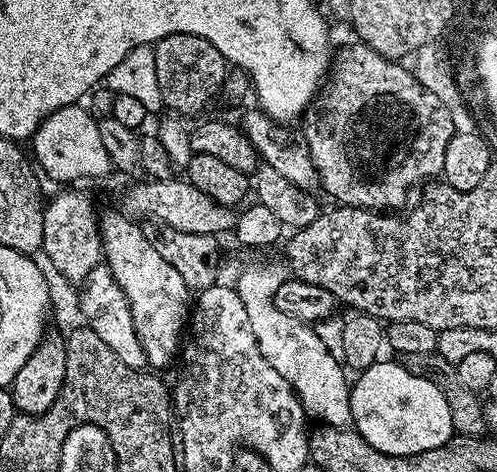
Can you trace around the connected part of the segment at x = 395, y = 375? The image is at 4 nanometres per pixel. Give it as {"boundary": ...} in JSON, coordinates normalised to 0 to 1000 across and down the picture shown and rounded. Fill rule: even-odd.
{"boundary":[[[777,763],[753,767],[744,780],[728,786],[728,790],[724,790],[716,801],[722,803],[718,803],[716,809],[712,803],[710,816],[706,818],[706,890],[710,907],[726,922],[728,928],[732,928],[732,932],[742,941],[751,941],[751,949],[759,949],[759,958],[775,958],[783,966],[831,966],[839,958],[863,958],[863,949],[887,949],[887,941],[895,941],[903,930],[907,930],[907,926],[911,926],[915,900],[907,888],[903,856],[895,847],[891,833],[887,833],[885,826],[869,814],[865,801],[849,792],[823,788],[801,765],[777,767]]]}

